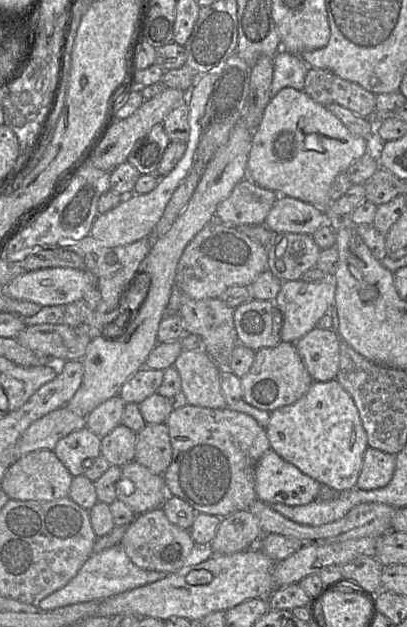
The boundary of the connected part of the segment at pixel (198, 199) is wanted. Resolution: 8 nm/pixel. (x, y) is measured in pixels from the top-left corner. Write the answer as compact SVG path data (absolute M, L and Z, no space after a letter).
M240 119L228 141L205 167L198 186L184 210L164 235L154 239L150 252L140 263L137 272L148 273L151 284L143 303L137 310L136 318L128 329L120 330L118 339L107 339L100 335L91 340L82 358L84 375L81 386L65 405L66 408L76 414L87 416L103 402L118 395L123 384L145 365L149 353L157 344L159 324L166 315L179 259L195 235L215 220L218 204L227 199L234 187L247 177L252 139L253 133L247 128L244 119Z

